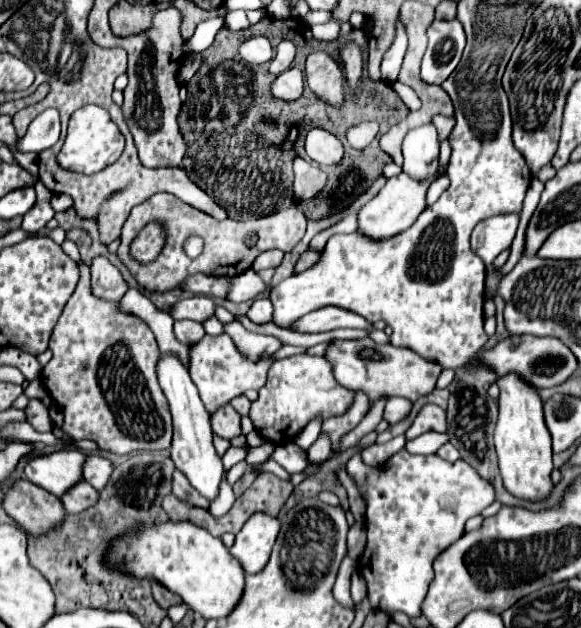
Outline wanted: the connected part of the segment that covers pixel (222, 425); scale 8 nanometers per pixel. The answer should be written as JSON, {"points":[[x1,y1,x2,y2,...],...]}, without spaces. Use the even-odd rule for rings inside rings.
{"points":[[231,404,219,406,219,408,211,414,211,430,213,430,217,436,221,436,221,438,231,440,233,436,239,436,239,434,241,434,239,420,241,420,241,416,233,410]]}

